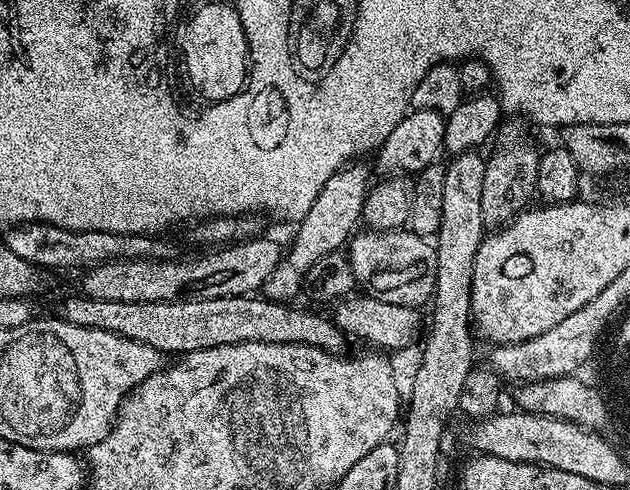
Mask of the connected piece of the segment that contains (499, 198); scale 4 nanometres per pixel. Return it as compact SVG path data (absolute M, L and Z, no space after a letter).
M508 119L496 130L491 148L493 152L487 157L483 172L482 216L487 227L498 228L525 211L535 197L540 152L527 128Z

